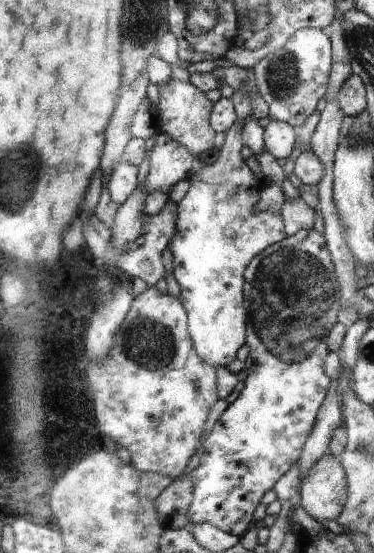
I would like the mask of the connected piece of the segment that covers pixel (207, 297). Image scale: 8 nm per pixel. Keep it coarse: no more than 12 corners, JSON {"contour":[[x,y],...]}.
{"contour":[[237,121],[179,206],[170,247],[198,355],[225,368],[244,344],[242,274],[286,238],[244,182]]}

